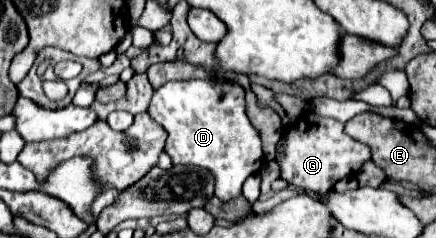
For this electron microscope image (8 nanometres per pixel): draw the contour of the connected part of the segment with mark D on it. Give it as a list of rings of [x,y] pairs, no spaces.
[[[184,80],[184,82],[170,82],[162,88],[154,90],[148,114],[166,128],[166,152],[170,154],[174,164],[184,166],[198,166],[208,170],[214,176],[216,190],[214,194],[220,200],[232,200],[242,194],[242,184],[248,176],[258,174],[262,162],[262,140],[256,130],[250,126],[246,118],[246,102],[244,90],[234,82],[212,82],[212,80]]]

